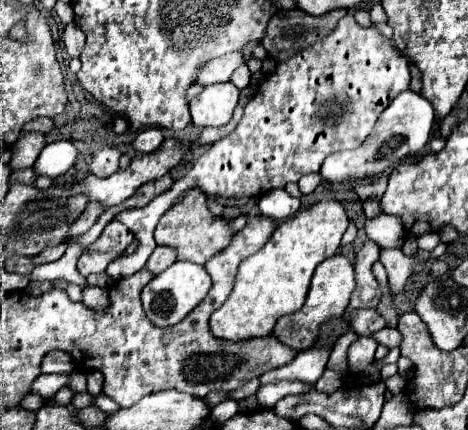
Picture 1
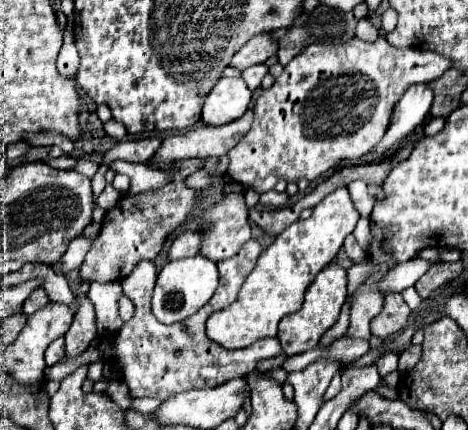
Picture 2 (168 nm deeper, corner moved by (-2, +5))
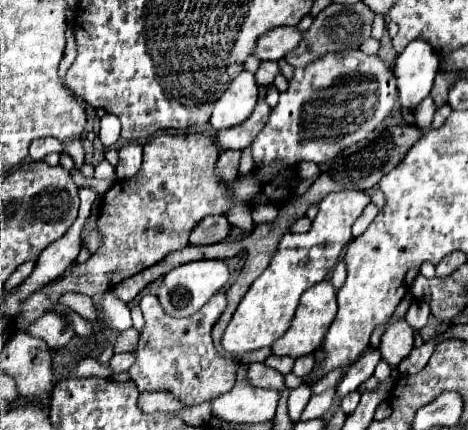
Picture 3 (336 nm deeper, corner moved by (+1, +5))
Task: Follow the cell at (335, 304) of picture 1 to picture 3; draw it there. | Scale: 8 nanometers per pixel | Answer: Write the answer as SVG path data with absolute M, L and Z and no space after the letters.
M320 281L314 287L310 287L308 291L302 293L300 305L296 309L296 315L292 319L290 329L272 345L272 353L278 357L304 357L304 355L312 355L316 349L320 349L320 343L324 343L324 335L330 327L330 323L336 317L336 289L332 287L330 281Z

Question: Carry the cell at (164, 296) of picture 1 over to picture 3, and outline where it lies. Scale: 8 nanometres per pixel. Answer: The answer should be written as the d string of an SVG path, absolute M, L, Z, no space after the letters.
M206 259L192 261L186 265L180 265L180 267L172 269L168 275L164 275L160 291L158 291L158 299L168 315L188 317L188 315L196 313L214 293L224 289L228 279L230 279L230 271L224 261L206 261Z

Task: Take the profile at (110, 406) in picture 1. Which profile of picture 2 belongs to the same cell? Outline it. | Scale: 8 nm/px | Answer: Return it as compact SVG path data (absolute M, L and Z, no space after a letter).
M133 399L131 401L131 409L139 411L139 413L151 413L159 407L157 399Z

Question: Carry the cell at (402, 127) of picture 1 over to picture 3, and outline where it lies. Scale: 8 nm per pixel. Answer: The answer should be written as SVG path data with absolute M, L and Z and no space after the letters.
M412 41L404 53L398 55L394 73L398 77L400 103L404 109L414 109L426 95L430 95L438 71L440 55L424 41Z

